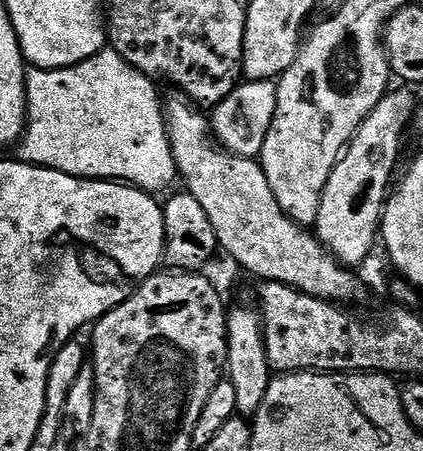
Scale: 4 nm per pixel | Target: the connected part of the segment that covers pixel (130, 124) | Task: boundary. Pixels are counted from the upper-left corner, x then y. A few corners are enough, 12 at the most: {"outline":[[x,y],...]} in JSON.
{"outline":[[112,47],[31,68],[21,160],[158,195],[155,82]]}

